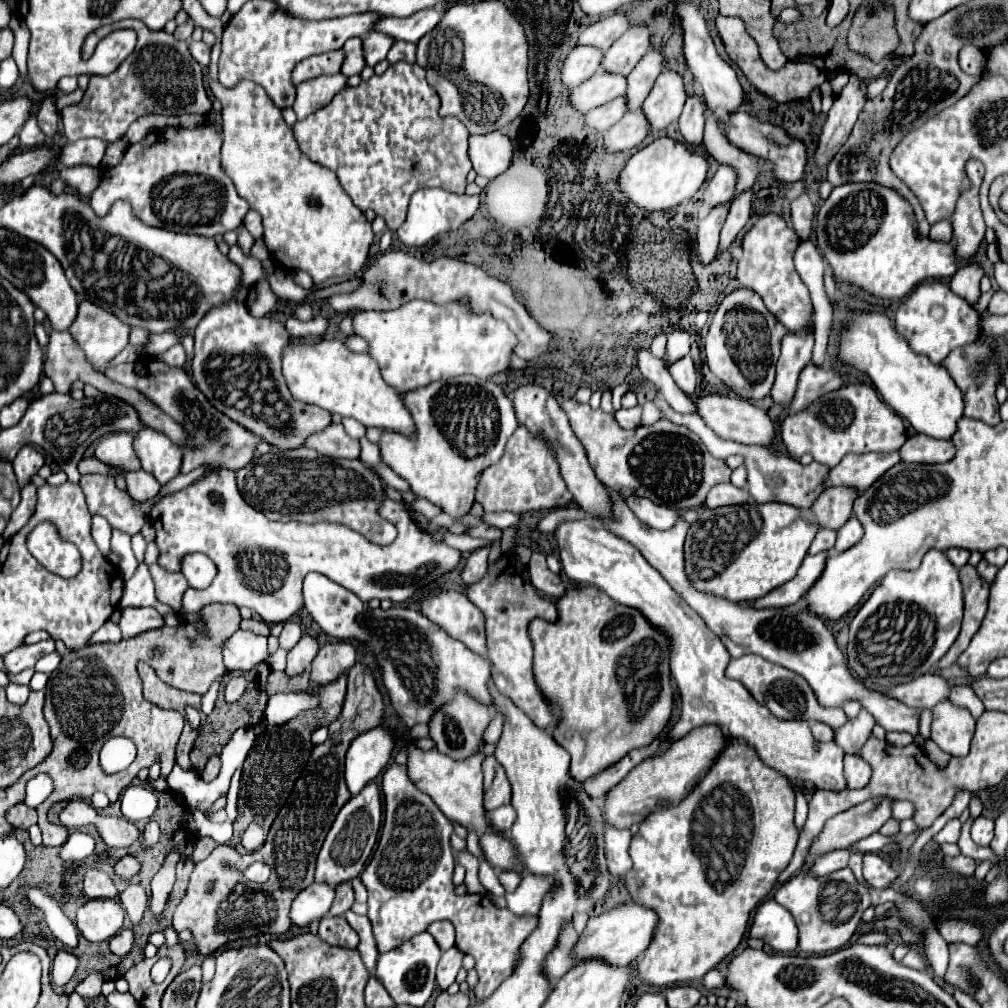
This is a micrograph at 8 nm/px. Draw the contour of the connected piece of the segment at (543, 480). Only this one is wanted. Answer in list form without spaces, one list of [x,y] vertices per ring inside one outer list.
[[[518,426],[518,430],[512,434],[502,460],[498,464],[488,466],[482,472],[476,488],[476,502],[482,504],[484,512],[510,510],[522,514],[530,510],[560,506],[568,500],[572,500],[572,494],[566,490],[566,484],[560,478],[558,464],[552,452],[546,448],[542,440],[530,436],[530,432],[524,426]]]

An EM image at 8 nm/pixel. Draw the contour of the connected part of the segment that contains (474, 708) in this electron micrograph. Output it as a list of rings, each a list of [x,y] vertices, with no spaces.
[[[456,694],[456,698],[446,704],[440,712],[434,714],[434,718],[430,720],[430,736],[438,748],[438,752],[454,758],[454,760],[466,760],[470,756],[474,756],[478,752],[478,748],[484,744],[484,732],[490,724],[492,716],[490,712],[478,704],[474,698],[470,698],[468,694]]]

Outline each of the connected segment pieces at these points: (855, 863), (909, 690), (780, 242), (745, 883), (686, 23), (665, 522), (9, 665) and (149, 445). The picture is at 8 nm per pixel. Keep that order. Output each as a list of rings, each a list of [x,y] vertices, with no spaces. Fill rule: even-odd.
[[[854,852],[852,856],[850,856],[850,862],[848,862],[848,868],[854,872],[854,876],[856,876],[856,880],[862,884],[862,886],[868,886],[866,882],[864,882],[864,876],[862,876],[862,854],[860,852]]]
[[[936,674],[918,676],[910,684],[900,684],[886,690],[890,696],[898,698],[900,702],[908,704],[910,708],[934,708],[940,700],[948,700],[950,696],[950,682]]]
[[[764,214],[742,238],[742,258],[738,262],[736,280],[740,286],[756,290],[766,308],[792,332],[806,332],[812,324],[812,302],[806,284],[794,268],[794,252],[800,244],[794,228],[786,224],[780,214]]]
[[[734,738],[734,742],[726,748],[726,752],[722,752],[722,756],[716,760],[716,764],[712,766],[712,770],[706,774],[706,780],[702,780],[678,806],[668,806],[662,808],[654,814],[650,814],[642,824],[636,836],[632,836],[632,844],[630,844],[630,856],[632,856],[632,870],[626,874],[626,888],[628,892],[646,908],[652,908],[658,916],[660,916],[660,926],[656,928],[654,940],[650,944],[650,948],[644,952],[642,960],[638,960],[638,980],[646,986],[656,986],[656,988],[666,988],[666,986],[678,986],[678,984],[686,984],[692,980],[700,980],[708,970],[712,970],[718,962],[722,962],[742,940],[742,936],[746,934],[748,928],[748,920],[750,920],[750,912],[758,906],[758,902],[768,896],[780,876],[780,872],[790,864],[792,856],[794,856],[794,848],[798,842],[798,828],[794,824],[794,790],[790,788],[790,782],[786,776],[782,776],[780,772],[774,772],[774,768],[766,766],[762,762],[762,758],[754,752],[752,746],[748,746],[744,740]]]
[[[680,2],[678,4],[678,16],[684,28],[684,58],[688,68],[694,74],[696,80],[696,90],[702,92],[708,108],[720,116],[720,114],[730,114],[734,110],[738,110],[744,104],[744,90],[736,78],[736,72],[732,70],[732,66],[728,66],[716,52],[716,46],[710,38],[710,32],[704,24],[704,16],[698,12],[696,6],[692,6],[690,2]]]
[[[628,496],[626,502],[628,502],[630,510],[650,528],[668,530],[678,520],[678,512],[674,512],[672,508],[654,504],[652,500],[646,500],[646,498],[640,498],[640,496]]]
[[[42,640],[28,646],[18,646],[4,656],[4,666],[10,674],[18,674],[26,668],[32,668],[44,654],[54,652],[54,640]]]
[[[152,428],[140,430],[134,436],[134,450],[142,462],[142,470],[150,472],[160,484],[168,484],[180,474],[182,450],[174,448],[162,432],[152,432]]]

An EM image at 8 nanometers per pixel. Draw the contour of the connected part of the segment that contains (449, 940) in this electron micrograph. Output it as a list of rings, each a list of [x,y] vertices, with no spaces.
[[[434,922],[428,932],[434,936],[434,940],[438,942],[438,946],[442,950],[448,950],[454,946],[454,926],[452,924],[442,924],[442,922]]]

